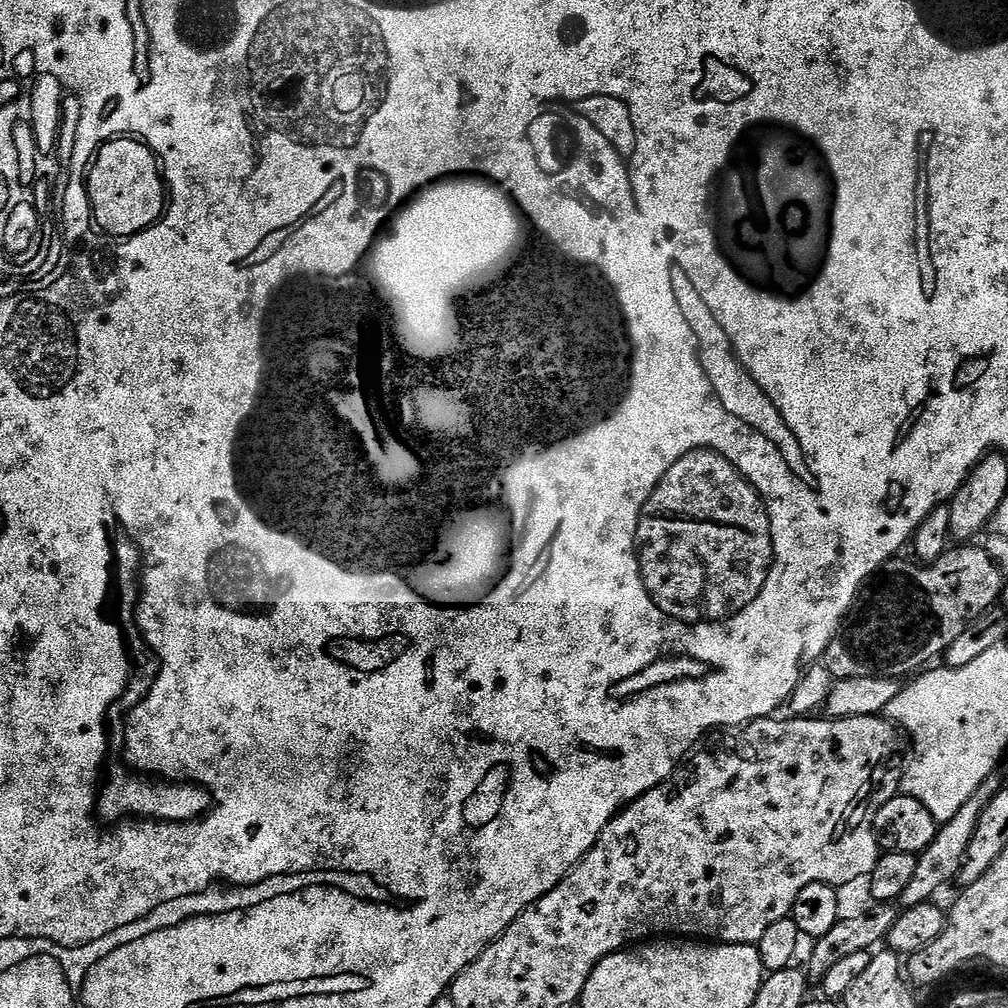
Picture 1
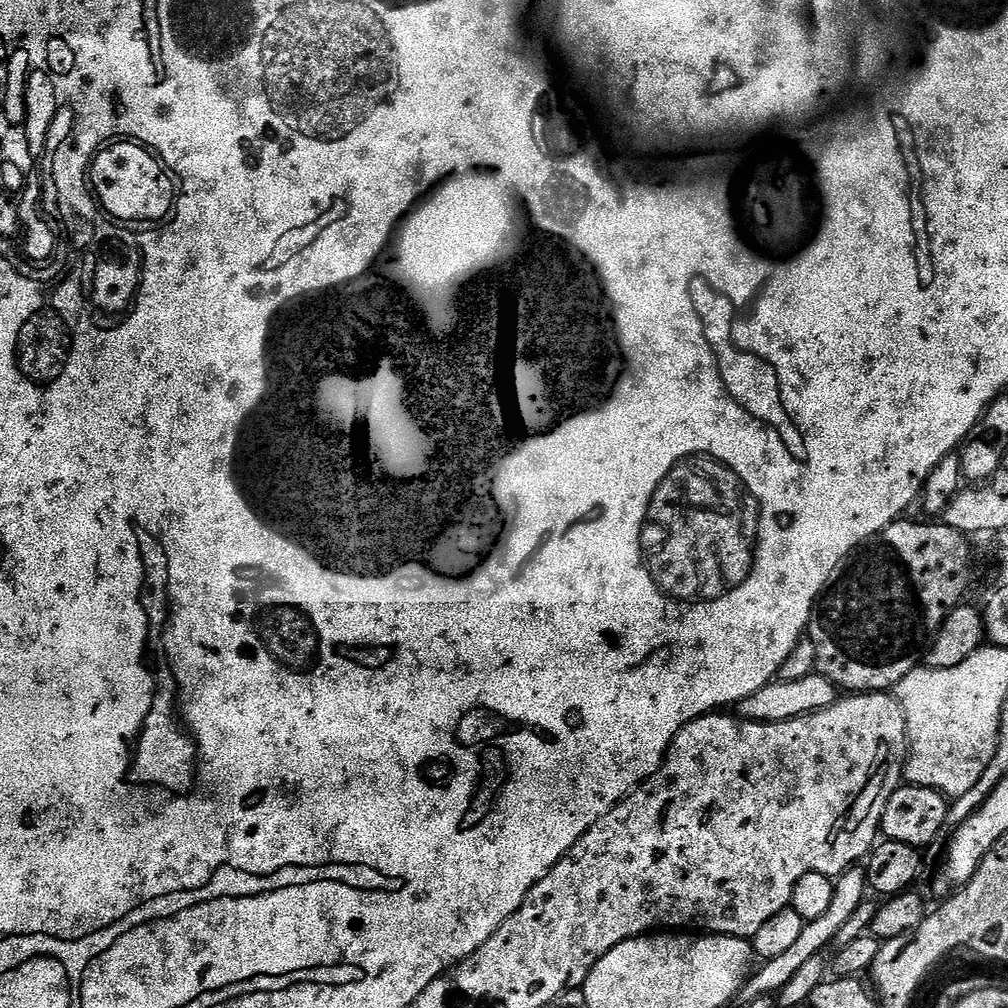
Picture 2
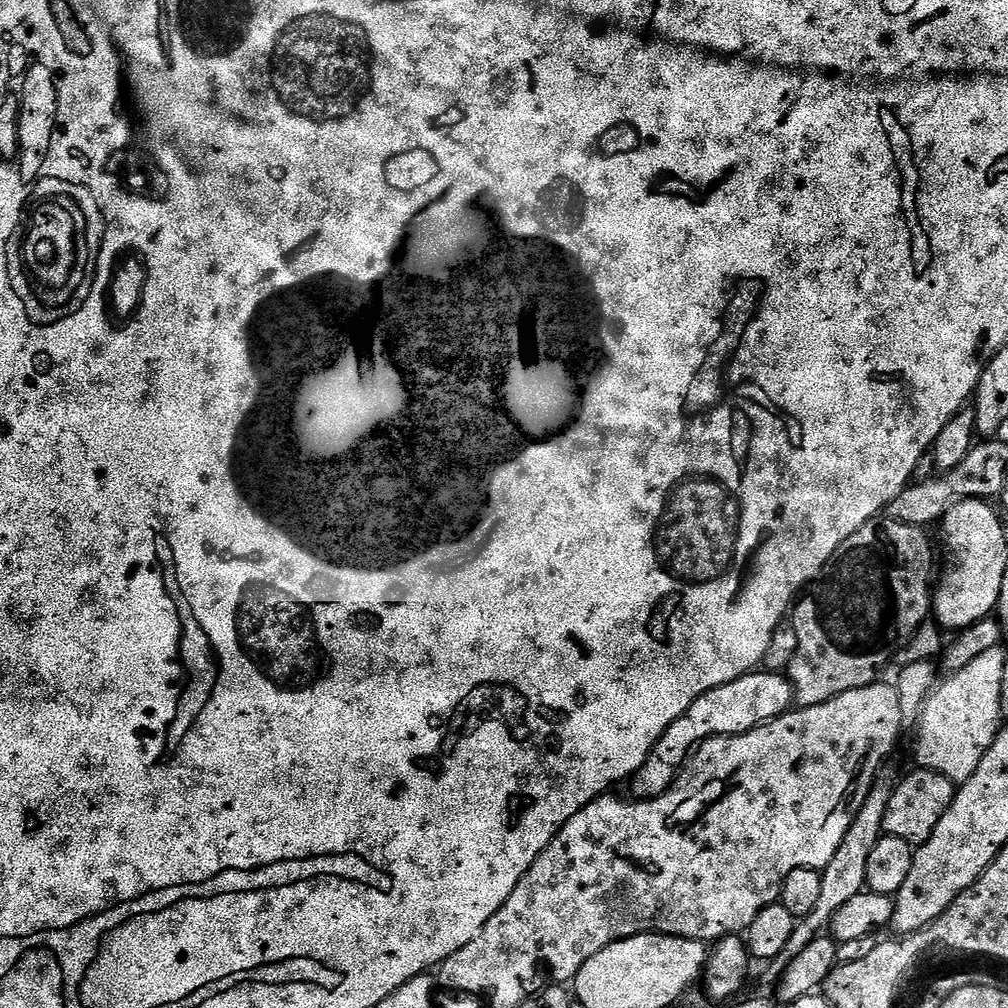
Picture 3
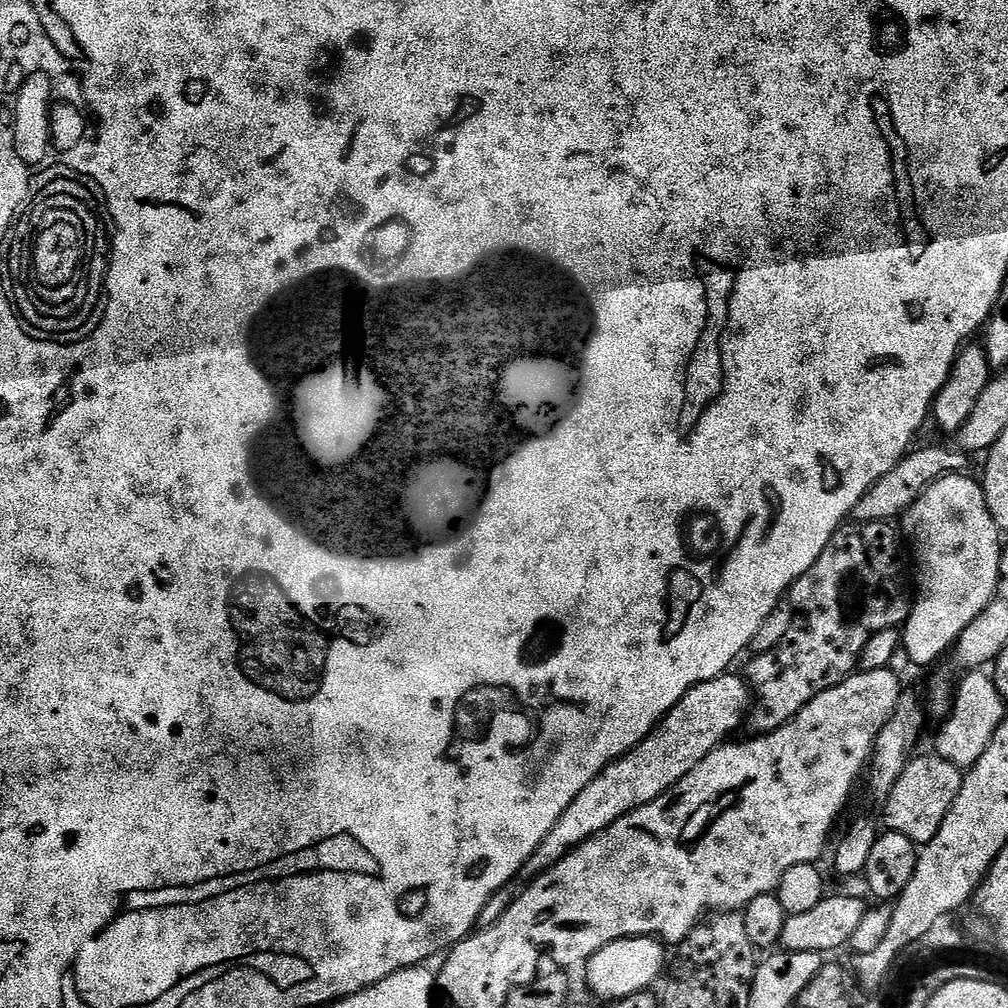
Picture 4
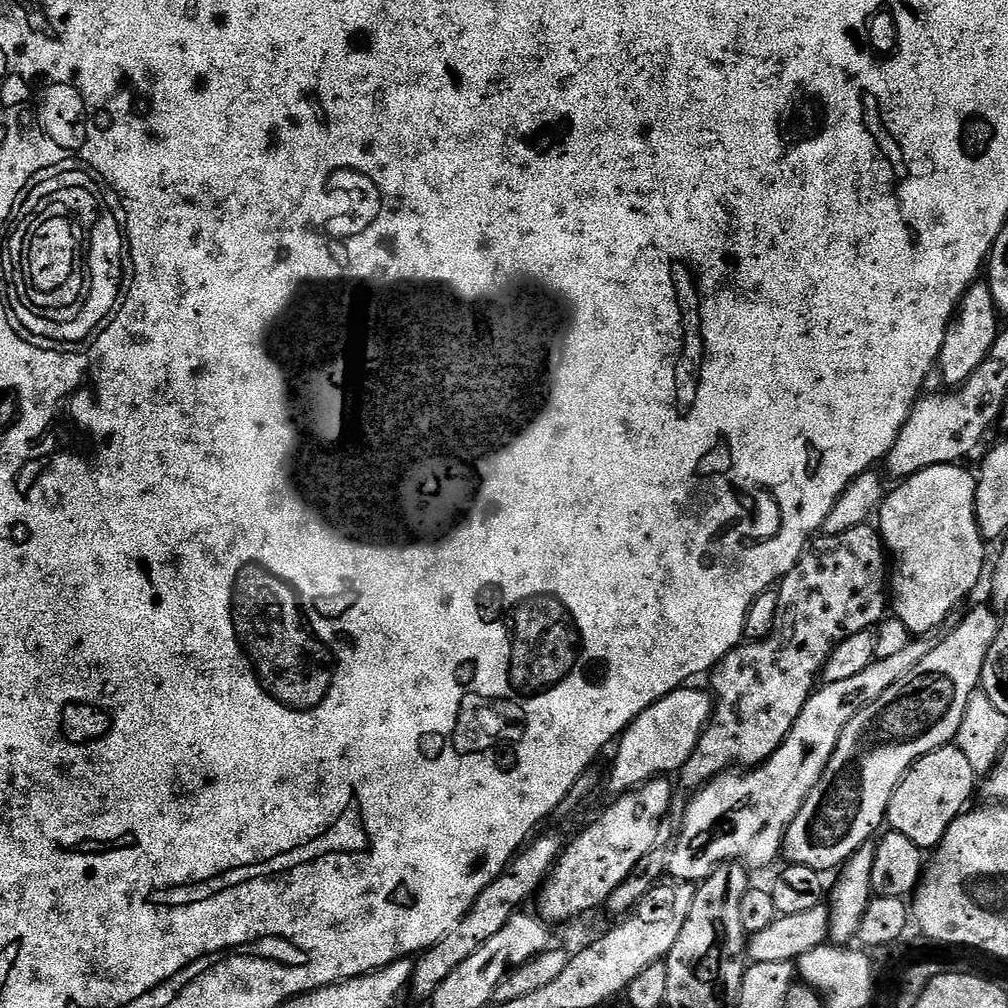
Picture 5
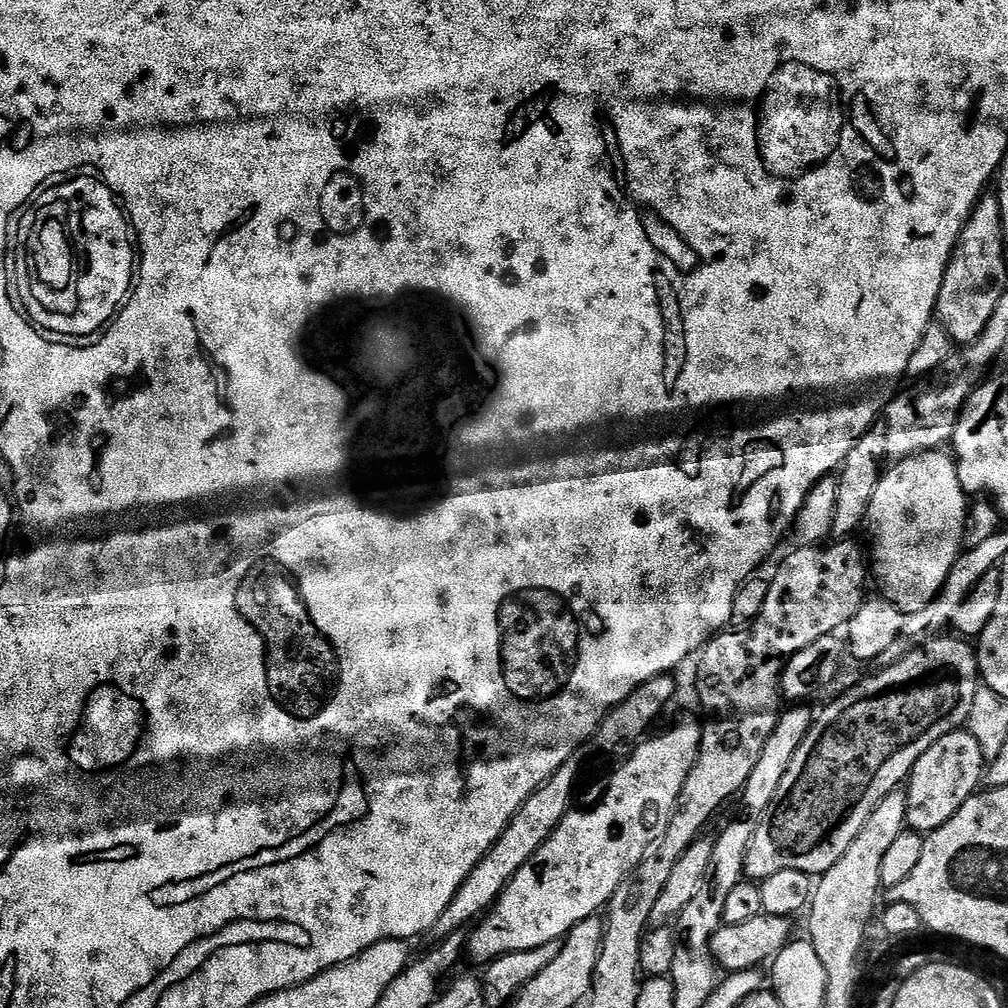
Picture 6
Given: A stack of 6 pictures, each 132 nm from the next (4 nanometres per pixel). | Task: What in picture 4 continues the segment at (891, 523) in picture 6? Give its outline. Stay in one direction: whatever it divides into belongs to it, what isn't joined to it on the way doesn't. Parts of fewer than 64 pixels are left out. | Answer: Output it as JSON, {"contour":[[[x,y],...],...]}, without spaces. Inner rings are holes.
{"contour":[[[953,474],[938,478],[938,482],[934,482],[925,490],[919,502],[914,506],[910,506],[910,510],[904,513],[902,523],[904,523],[904,528],[902,527],[903,535],[906,537],[907,543],[908,540],[912,543],[912,556],[916,559],[916,592],[914,588],[914,599],[910,604],[908,618],[902,625],[902,649],[909,654],[913,665],[918,669],[919,667],[924,668],[927,664],[934,663],[947,648],[949,651],[956,641],[959,640],[960,635],[966,628],[982,614],[982,610],[986,610],[986,606],[990,606],[1000,581],[1000,558],[1002,555],[1000,536],[1002,536],[1002,529],[996,524],[990,510],[987,508],[987,498],[984,496],[981,481],[976,478],[971,480],[968,474]]]}

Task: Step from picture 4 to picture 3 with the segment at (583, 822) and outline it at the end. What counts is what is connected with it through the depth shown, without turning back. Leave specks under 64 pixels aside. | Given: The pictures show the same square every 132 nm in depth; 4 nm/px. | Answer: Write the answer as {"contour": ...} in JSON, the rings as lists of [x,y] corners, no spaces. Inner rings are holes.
{"contour":[[[747,672],[742,678],[734,678],[734,682],[726,682],[726,686],[706,690],[706,694],[698,697],[694,706],[690,706],[690,710],[686,710],[686,714],[682,714],[682,718],[678,718],[678,722],[668,727],[662,738],[658,738],[654,750],[630,781],[631,795],[637,800],[658,798],[674,783],[689,756],[705,740],[715,736],[746,734],[758,726],[769,724],[771,720],[786,715],[793,704],[792,684],[787,675],[779,672]]]}

